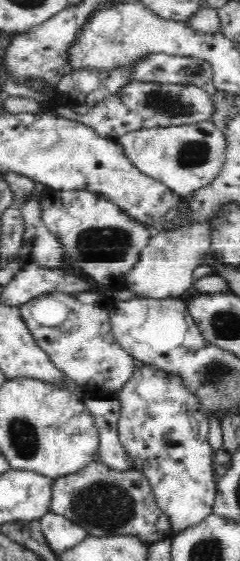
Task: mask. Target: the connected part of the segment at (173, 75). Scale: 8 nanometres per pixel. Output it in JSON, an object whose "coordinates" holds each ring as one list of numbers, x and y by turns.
{"coordinates":[[153,53,133,70,133,80,187,84,206,90,209,96,217,89,209,63,195,57]]}

